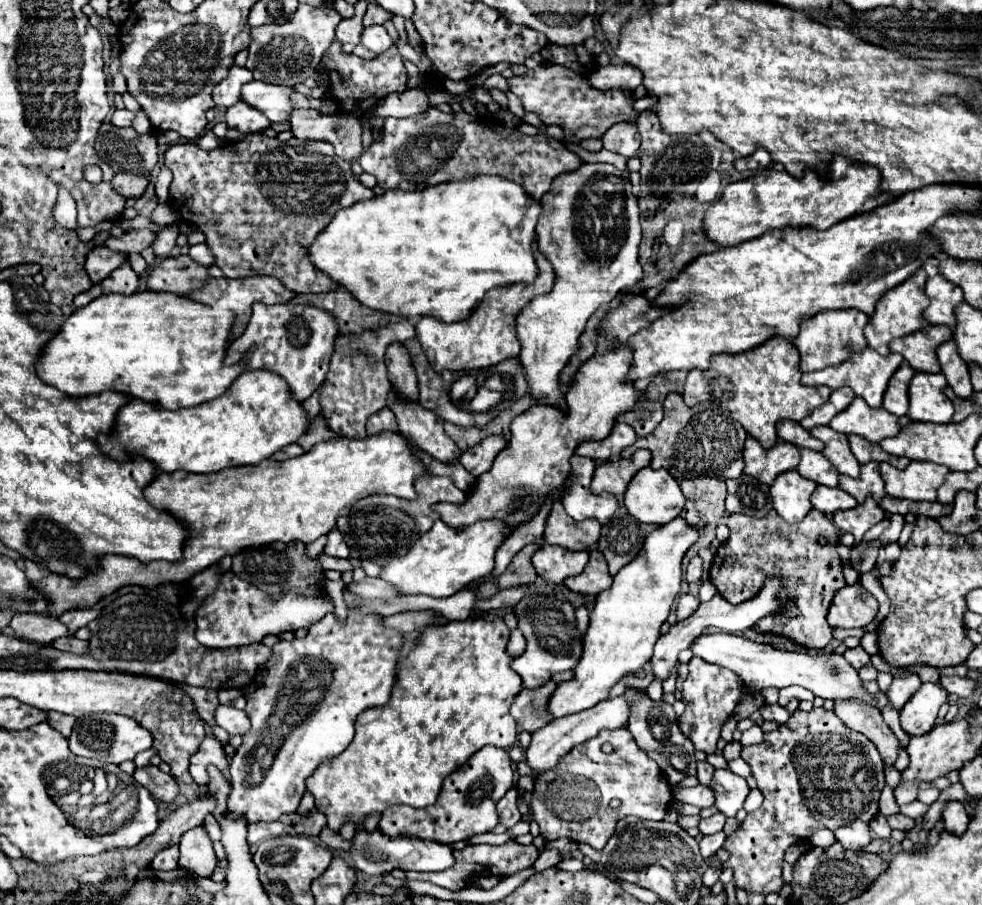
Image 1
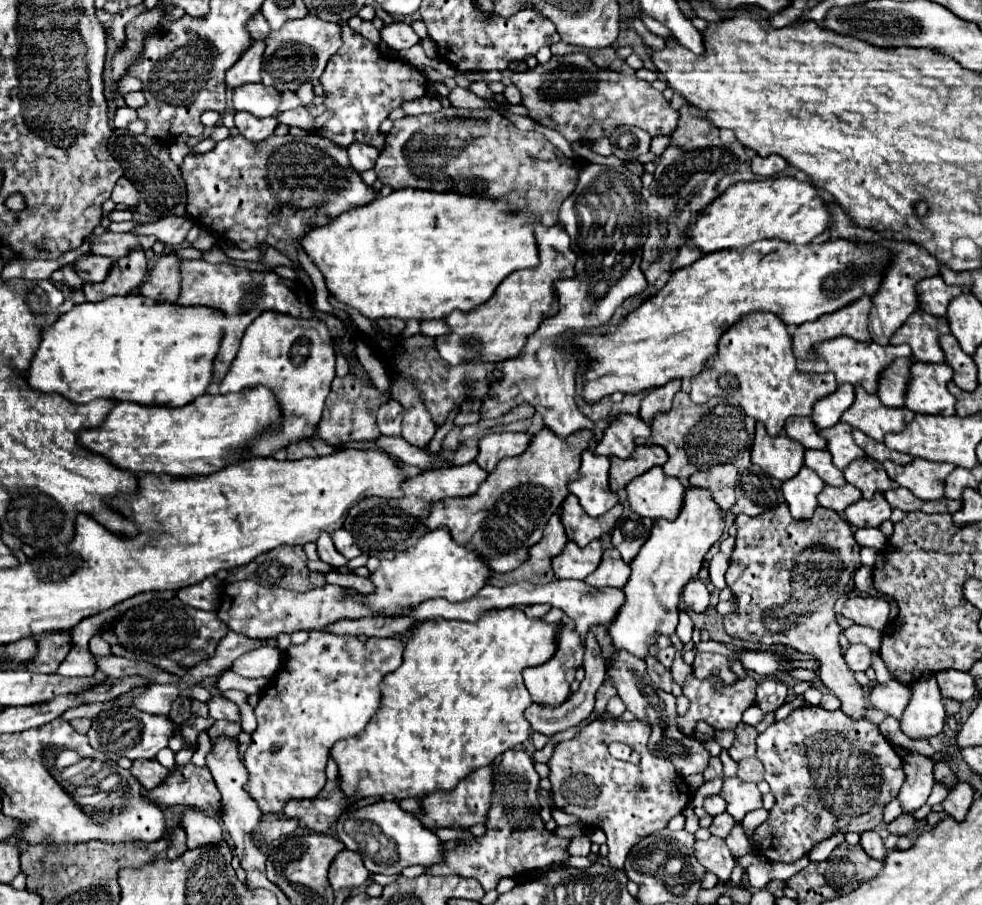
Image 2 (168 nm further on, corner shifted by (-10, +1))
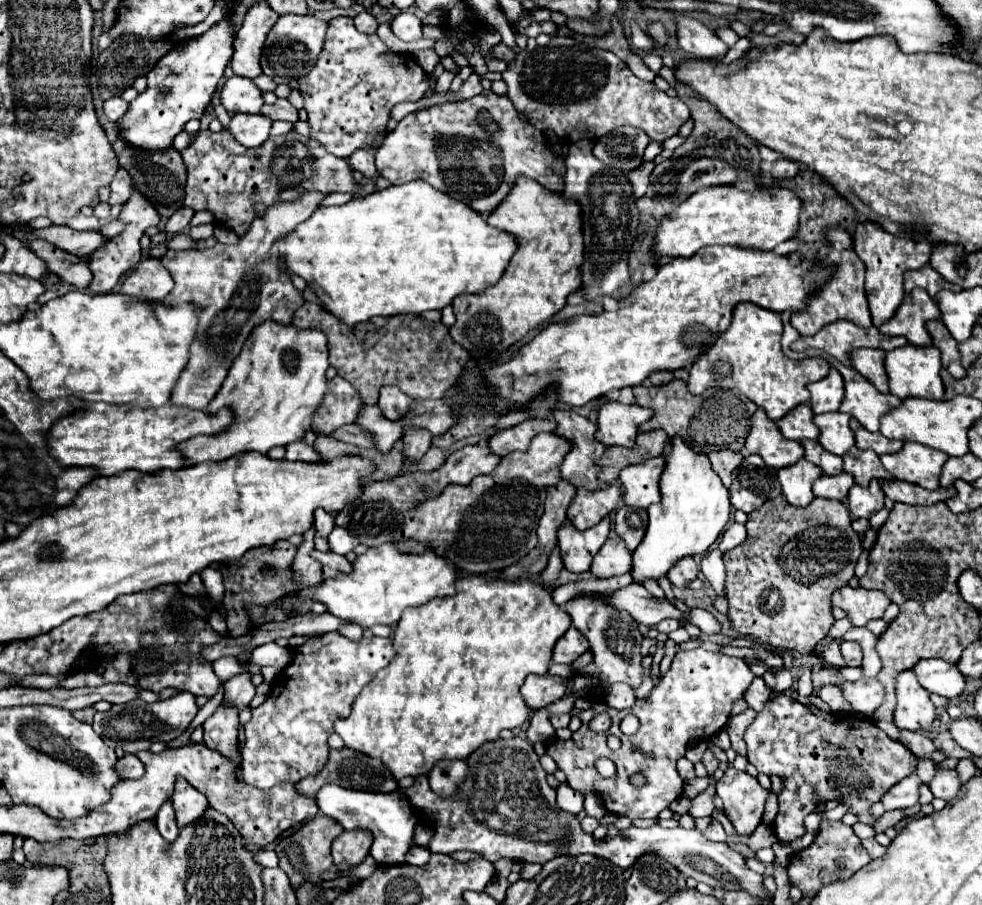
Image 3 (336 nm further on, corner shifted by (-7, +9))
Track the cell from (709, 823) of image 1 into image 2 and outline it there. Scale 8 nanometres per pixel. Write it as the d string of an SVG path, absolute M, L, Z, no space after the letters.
M724 812L724 814L720 814L720 816L714 816L712 826L710 826L710 832L712 832L714 836L718 836L718 838L726 838L734 824L736 824L734 818L728 818L728 812Z

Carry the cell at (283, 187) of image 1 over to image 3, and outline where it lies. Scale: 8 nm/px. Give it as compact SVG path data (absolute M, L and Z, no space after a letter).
M203 130L181 152L187 166L187 186L183 206L191 210L207 210L215 216L215 224L231 228L237 236L243 236L253 218L261 218L265 210L277 202L291 202L309 190L323 194L331 192L359 192L359 184L353 180L349 164L333 154L321 158L309 154L311 138L301 136L295 130L283 136L269 136L265 144L257 148L241 146L229 130L211 132Z

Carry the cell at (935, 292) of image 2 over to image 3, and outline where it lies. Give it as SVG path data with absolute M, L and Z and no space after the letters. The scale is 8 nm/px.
M929 264L921 270L909 270L905 274L905 292L911 292L913 288L923 288L931 298L935 298L941 290L941 274L937 274Z

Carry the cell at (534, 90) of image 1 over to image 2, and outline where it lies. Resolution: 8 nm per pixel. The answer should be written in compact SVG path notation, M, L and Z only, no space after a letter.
M584 52L552 56L550 62L512 74L512 84L522 94L522 106L536 122L564 134L570 142L608 138L618 126L638 126L650 136L672 134L680 114L664 100L662 92L636 76L598 68Z

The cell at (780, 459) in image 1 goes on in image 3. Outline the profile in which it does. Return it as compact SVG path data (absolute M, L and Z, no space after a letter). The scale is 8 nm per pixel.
M761 408L753 414L745 450L749 454L759 454L765 464L775 470L793 466L799 458L803 458L803 446L795 440L785 440L777 424L769 420Z

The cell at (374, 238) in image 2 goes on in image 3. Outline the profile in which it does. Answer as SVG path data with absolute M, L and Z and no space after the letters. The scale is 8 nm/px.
M421 180L389 186L369 196L353 198L343 206L317 208L311 218L273 246L273 252L285 258L287 268L311 284L323 308L349 326L373 316L443 310L461 294L481 294L501 278L515 250L519 250L515 234L489 226L483 214L469 210L469 206L447 194L439 194L439 190Z

